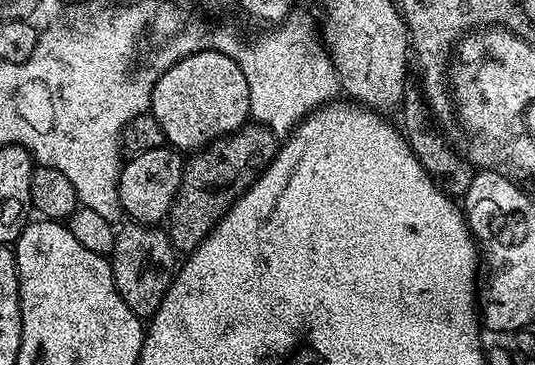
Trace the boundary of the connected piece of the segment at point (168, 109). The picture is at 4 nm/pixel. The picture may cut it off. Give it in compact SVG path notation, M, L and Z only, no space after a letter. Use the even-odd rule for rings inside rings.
M200 48L196 53L189 53L181 60L172 62L165 70L160 70L157 82L153 85L149 108L159 127L163 127L166 142L174 150L200 151L212 141L235 132L250 120L247 75L239 71L239 63L235 63L235 59L223 55L217 49Z

